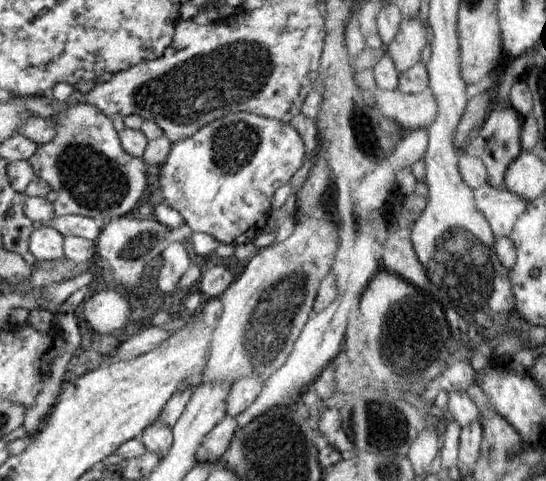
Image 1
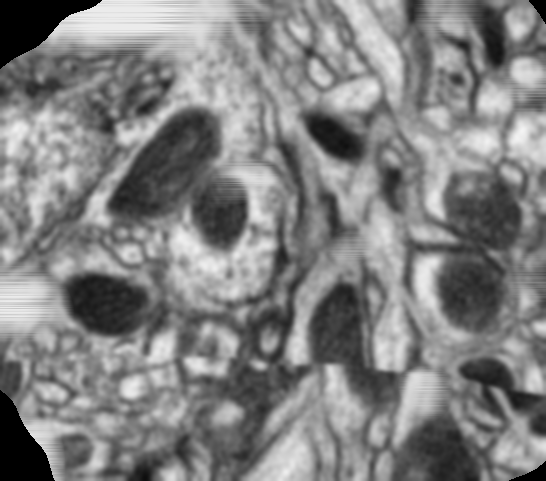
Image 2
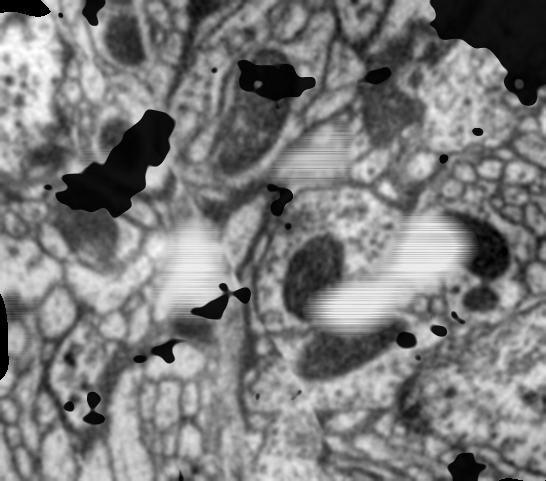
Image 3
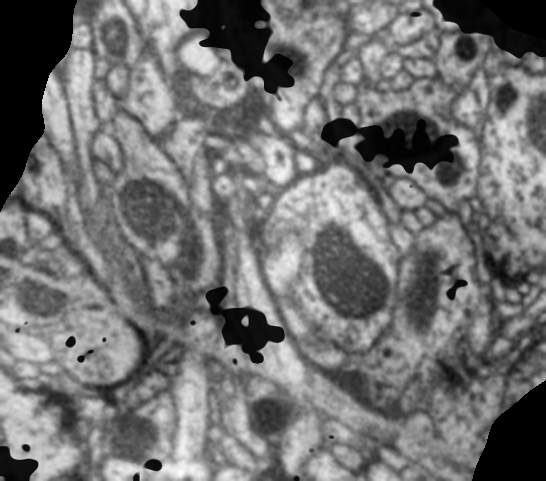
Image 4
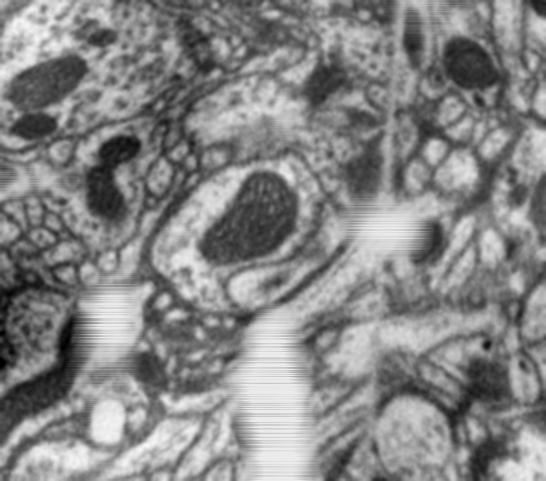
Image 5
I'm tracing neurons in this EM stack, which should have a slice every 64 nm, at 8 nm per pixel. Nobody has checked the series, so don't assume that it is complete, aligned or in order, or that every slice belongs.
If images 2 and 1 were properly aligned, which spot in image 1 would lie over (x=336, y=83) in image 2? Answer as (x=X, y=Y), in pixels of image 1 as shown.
(x=394, y=91)

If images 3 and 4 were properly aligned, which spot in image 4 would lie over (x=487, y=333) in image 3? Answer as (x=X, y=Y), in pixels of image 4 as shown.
(x=477, y=185)

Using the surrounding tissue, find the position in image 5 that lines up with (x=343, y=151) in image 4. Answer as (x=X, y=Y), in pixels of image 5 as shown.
(x=141, y=260)

